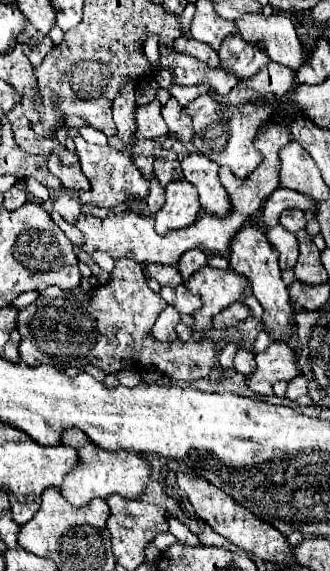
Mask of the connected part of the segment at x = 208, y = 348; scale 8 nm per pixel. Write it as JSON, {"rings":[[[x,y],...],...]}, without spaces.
{"rings":[[[118,258],[116,268],[110,276],[110,282],[98,288],[92,288],[88,292],[88,300],[78,298],[72,290],[62,290],[58,286],[48,286],[40,292],[40,296],[26,306],[24,310],[18,312],[16,316],[16,330],[22,336],[20,342],[20,358],[28,366],[40,366],[40,364],[50,364],[54,368],[66,370],[66,368],[84,368],[86,364],[102,368],[106,374],[108,372],[118,372],[126,368],[138,368],[138,370],[148,370],[156,366],[158,372],[172,380],[186,380],[194,382],[200,378],[206,378],[210,370],[214,368],[214,358],[216,358],[216,344],[212,340],[198,340],[198,342],[156,342],[150,338],[150,330],[160,316],[160,312],[168,304],[160,298],[160,294],[152,292],[144,280],[144,272],[138,262],[132,258]]]}

